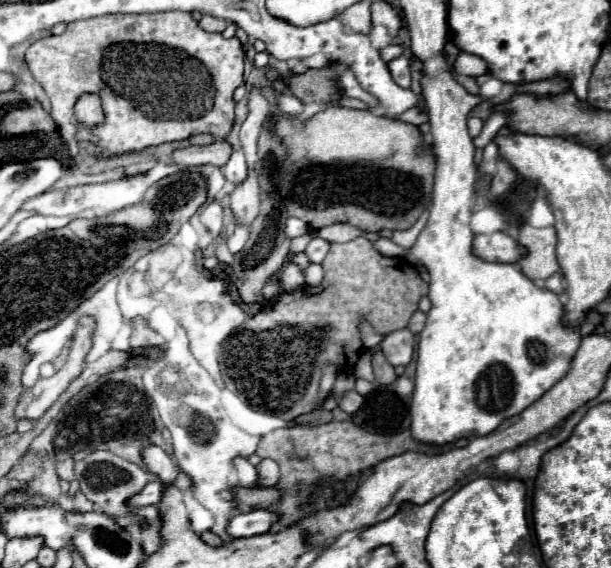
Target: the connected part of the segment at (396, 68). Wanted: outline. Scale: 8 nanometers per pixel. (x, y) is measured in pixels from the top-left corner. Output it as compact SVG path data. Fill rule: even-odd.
M402 55L402 57L398 57L398 59L394 59L394 61L390 61L390 63L388 63L388 67L390 67L390 73L392 73L394 81L396 81L400 87L404 87L404 89L408 89L408 87L412 85L410 61L408 61L408 59L410 59L408 55Z

